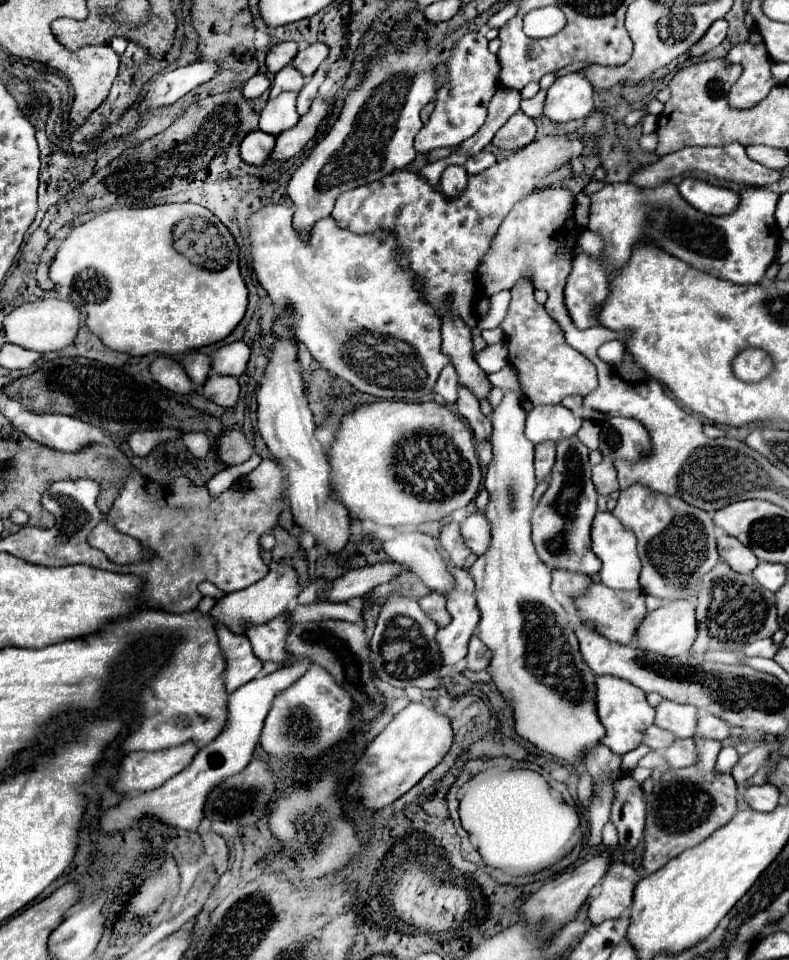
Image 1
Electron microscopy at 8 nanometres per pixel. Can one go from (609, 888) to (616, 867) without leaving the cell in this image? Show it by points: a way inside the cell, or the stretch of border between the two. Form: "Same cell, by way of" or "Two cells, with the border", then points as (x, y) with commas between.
Same cell, by way of (609, 878)

